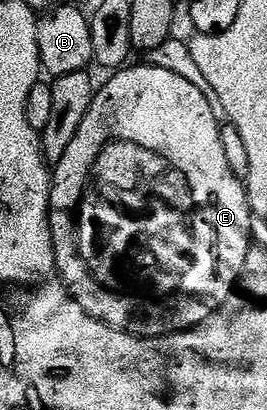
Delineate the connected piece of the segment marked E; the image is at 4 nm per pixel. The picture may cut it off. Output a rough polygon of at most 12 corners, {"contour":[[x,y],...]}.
{"contour":[[97,88],[52,171],[58,275],[129,335],[200,325],[250,248],[220,116]]}

